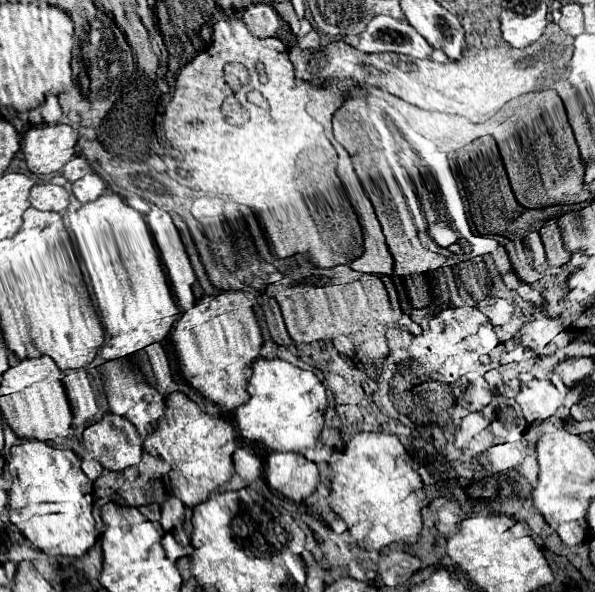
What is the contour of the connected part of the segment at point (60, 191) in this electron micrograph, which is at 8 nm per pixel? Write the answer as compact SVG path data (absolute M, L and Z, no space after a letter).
M39 183L31 189L31 205L39 211L63 211L69 205L69 193L65 187Z

